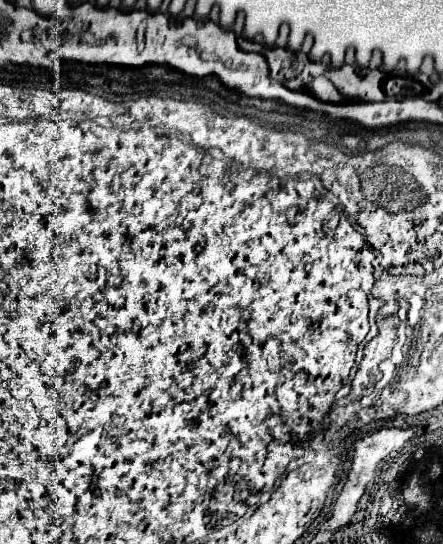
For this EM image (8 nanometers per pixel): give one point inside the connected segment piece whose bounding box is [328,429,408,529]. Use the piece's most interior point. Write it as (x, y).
(368, 452)

